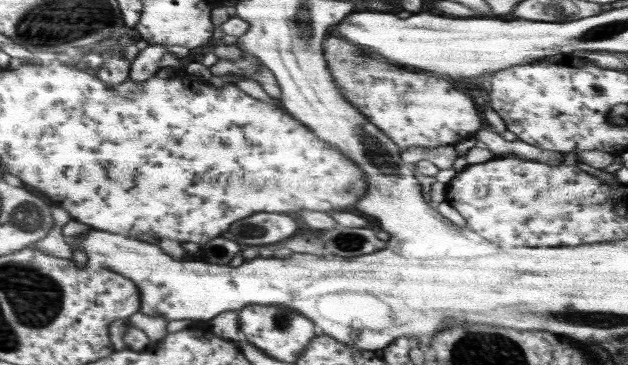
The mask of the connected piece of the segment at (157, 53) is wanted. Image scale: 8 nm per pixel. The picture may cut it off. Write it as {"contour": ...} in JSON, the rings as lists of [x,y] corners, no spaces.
{"contour":[[[148,44],[144,50],[139,51],[131,64],[130,79],[134,83],[142,83],[142,81],[150,79],[162,67],[179,67],[180,62],[176,55],[164,49],[164,45]]]}

